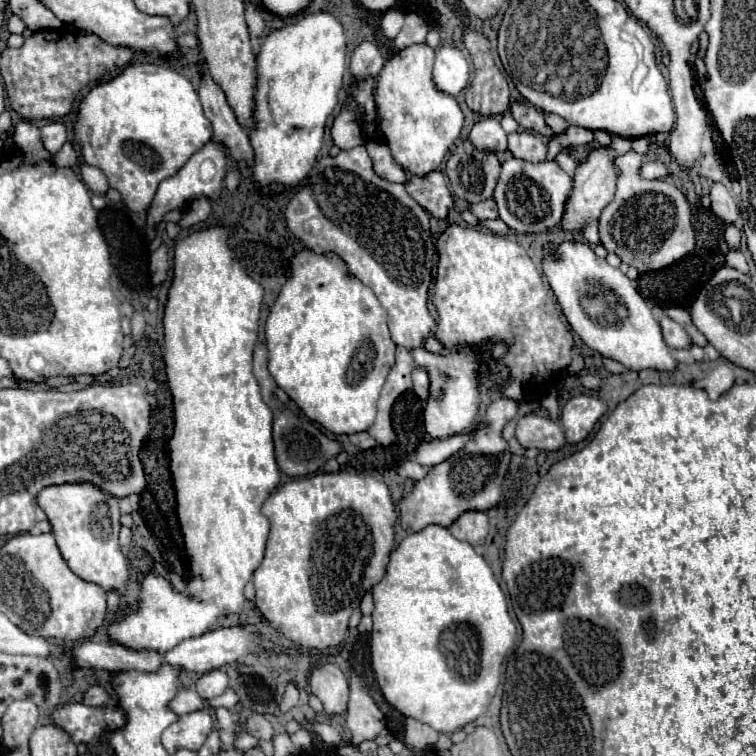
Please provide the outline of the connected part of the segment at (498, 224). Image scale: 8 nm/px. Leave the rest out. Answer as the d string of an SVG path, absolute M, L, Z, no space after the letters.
M500 218L496 220L488 219L481 221L480 225L499 235L507 235L510 233L509 227Z

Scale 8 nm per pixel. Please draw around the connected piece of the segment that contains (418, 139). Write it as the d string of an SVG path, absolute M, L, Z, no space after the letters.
M412 44L398 50L390 60L386 60L376 82L376 108L388 148L394 162L416 176L426 176L440 168L446 152L456 142L464 126L464 114L456 98L436 90L436 84L432 82L434 54L434 48L428 44Z

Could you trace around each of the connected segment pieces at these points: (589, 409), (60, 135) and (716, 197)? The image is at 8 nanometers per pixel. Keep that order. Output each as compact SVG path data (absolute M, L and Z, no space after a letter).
M580 394L568 400L568 404L562 410L562 428L566 434L566 440L570 444L582 442L594 428L594 424L600 420L600 416L606 412L606 402Z
M50 122L40 128L40 140L48 152L56 154L62 148L62 144L66 142L66 128L58 122Z
M714 184L712 186L712 192L710 192L710 198L712 198L712 212L724 220L726 226L734 224L740 216L740 210L738 210L738 204L734 202L734 198L730 196L730 192L722 186L722 184Z

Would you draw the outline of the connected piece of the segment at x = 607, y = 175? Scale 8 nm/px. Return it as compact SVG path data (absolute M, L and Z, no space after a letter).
M612 136L612 148L600 148L600 150L592 150L590 156L586 158L586 162L582 162L576 168L576 176L574 176L574 188L572 194L568 198L566 204L566 212L564 212L564 220L562 220L562 228L564 230L582 230L584 224L588 220L594 220L600 216L602 208L614 198L614 190L616 190L616 174L614 174L614 164L612 160L618 158L620 154L630 150L630 140L628 138L620 138L620 136Z

